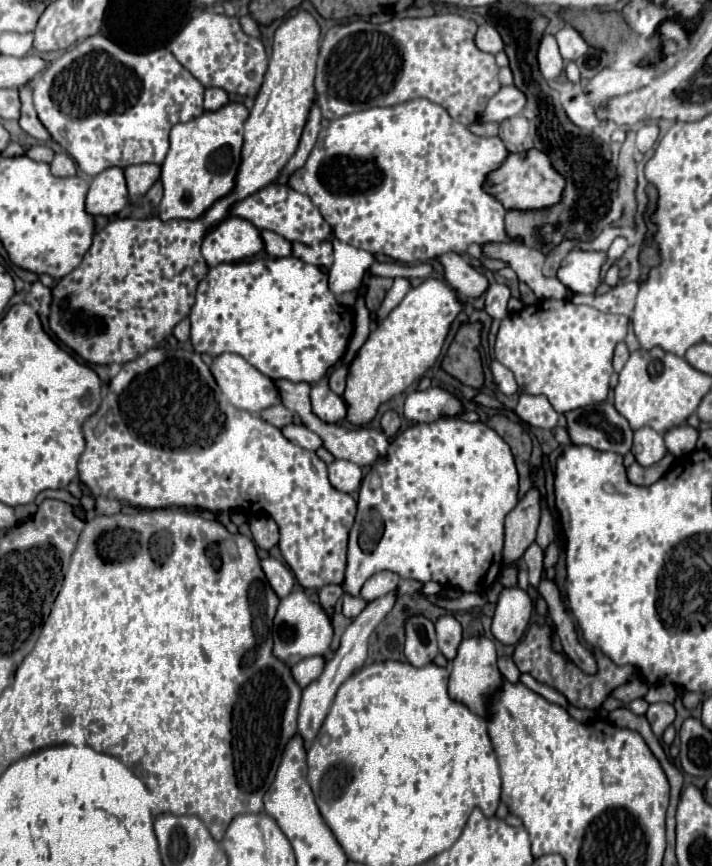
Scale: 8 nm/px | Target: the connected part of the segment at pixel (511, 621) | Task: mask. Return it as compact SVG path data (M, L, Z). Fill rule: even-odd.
M519 587L503 589L497 601L491 633L503 645L517 645L529 627L533 603Z

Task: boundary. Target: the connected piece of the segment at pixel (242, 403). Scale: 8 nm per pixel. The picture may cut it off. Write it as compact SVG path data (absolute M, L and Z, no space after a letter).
M235 353L219 355L211 363L211 373L223 395L237 409L259 413L261 409L279 403L273 381Z

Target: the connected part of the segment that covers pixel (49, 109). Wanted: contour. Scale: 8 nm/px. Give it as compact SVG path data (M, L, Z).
M103 35L87 37L33 79L33 103L39 121L77 163L85 175L99 175L107 167L129 167L139 163L161 165L169 147L169 131L175 123L185 123L203 113L205 87L173 57L165 47L149 53L131 53Z

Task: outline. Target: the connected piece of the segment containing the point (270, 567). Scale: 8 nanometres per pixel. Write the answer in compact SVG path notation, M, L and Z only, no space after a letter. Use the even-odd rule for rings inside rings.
M273 557L263 559L261 567L263 567L263 571L265 571L265 575L267 575L273 591L279 597L287 597L291 593L291 589L293 589L293 583L295 583L291 569L287 565L283 565L281 561L273 559Z

